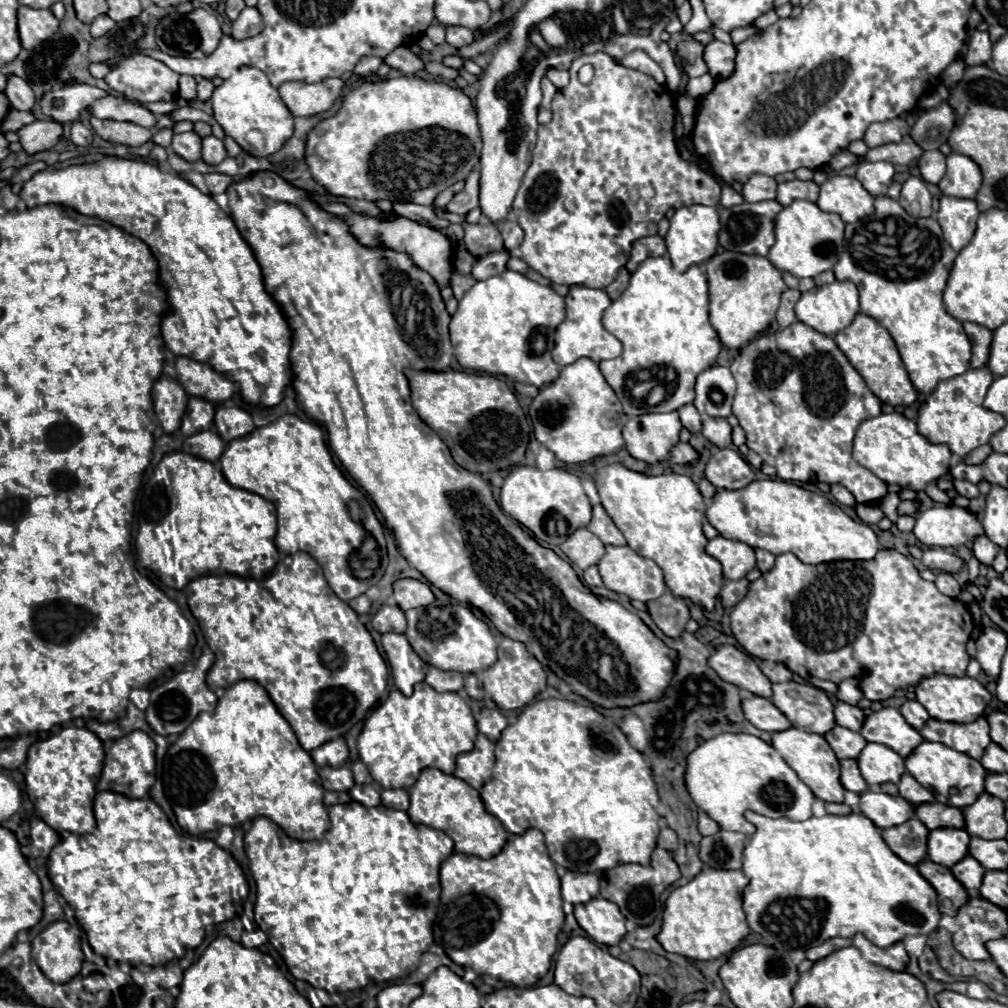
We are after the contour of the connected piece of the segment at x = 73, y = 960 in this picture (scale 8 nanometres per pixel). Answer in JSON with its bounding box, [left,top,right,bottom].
[32,921,84,983]

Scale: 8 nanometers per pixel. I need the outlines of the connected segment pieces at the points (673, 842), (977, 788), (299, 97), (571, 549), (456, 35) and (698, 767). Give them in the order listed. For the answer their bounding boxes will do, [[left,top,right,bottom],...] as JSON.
[[658,827,678,851],[906,741,986,809],[278,79,344,117],[560,529,604,569],[446,27,474,49],[686,733,814,835]]

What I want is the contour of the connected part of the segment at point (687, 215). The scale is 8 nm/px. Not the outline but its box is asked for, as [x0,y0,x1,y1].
[664,205,720,273]

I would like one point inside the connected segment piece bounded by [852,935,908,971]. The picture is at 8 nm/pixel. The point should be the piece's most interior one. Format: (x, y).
(894, 957)

